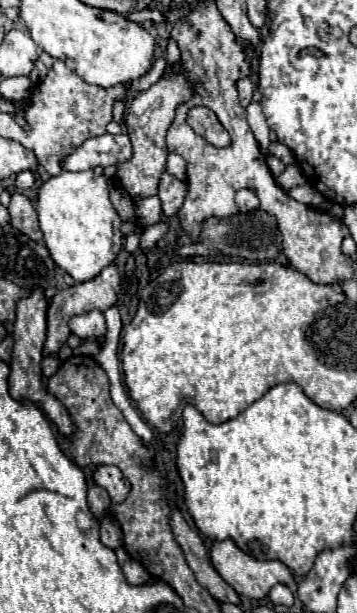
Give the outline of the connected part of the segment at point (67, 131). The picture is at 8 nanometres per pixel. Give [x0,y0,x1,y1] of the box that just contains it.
[18,59,126,175]

